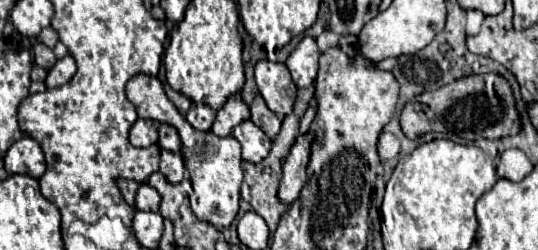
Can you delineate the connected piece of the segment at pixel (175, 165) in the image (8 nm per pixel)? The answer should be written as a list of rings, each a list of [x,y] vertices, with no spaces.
[[[163,150],[161,152],[161,168],[159,172],[169,180],[169,182],[181,182],[185,178],[185,164],[183,164],[183,158],[179,154],[173,154],[173,152],[167,152]]]

